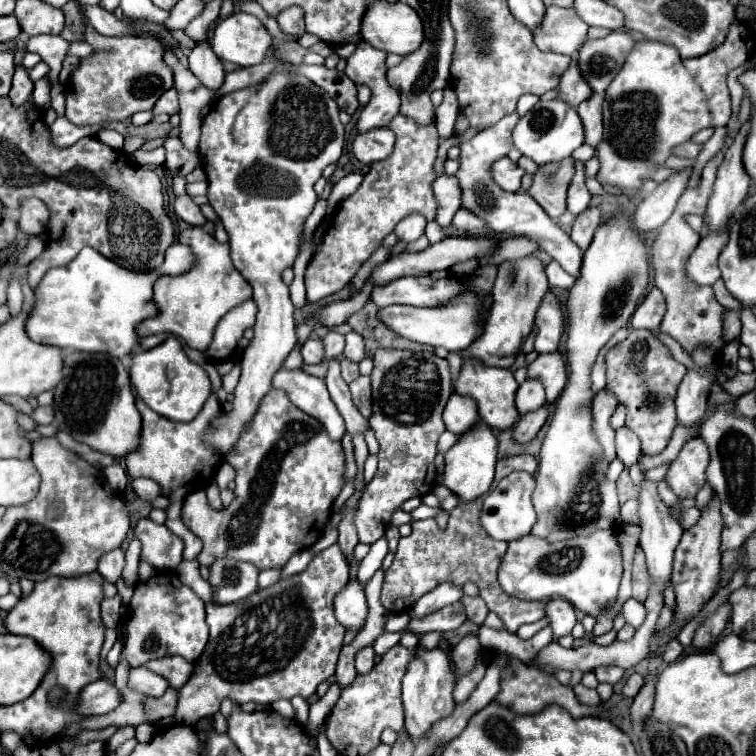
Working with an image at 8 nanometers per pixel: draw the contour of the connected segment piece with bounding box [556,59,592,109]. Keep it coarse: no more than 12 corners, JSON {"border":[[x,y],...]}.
{"border":[[576,59],[558,85],[560,101],[578,107],[592,89],[580,77]]}

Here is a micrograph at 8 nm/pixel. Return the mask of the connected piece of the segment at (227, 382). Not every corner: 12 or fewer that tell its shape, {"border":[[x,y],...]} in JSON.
{"border":[[236,365],[222,377],[222,385],[228,395],[232,395],[238,379],[240,367]]}

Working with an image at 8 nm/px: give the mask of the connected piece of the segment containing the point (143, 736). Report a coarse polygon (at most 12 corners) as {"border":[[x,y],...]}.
{"border":[[150,723],[136,727],[136,741],[148,743],[154,735]]}

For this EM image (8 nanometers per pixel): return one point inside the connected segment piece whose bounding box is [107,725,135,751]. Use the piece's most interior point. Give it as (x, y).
(124, 733)

